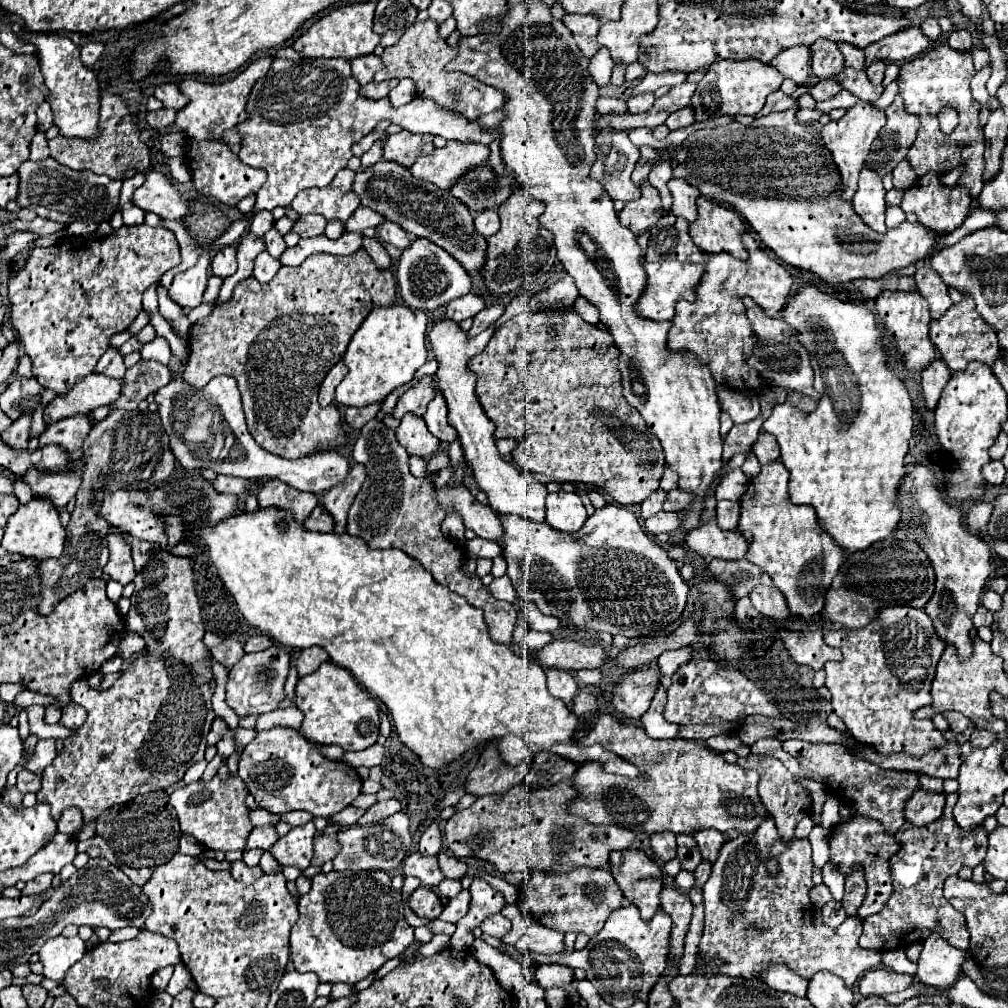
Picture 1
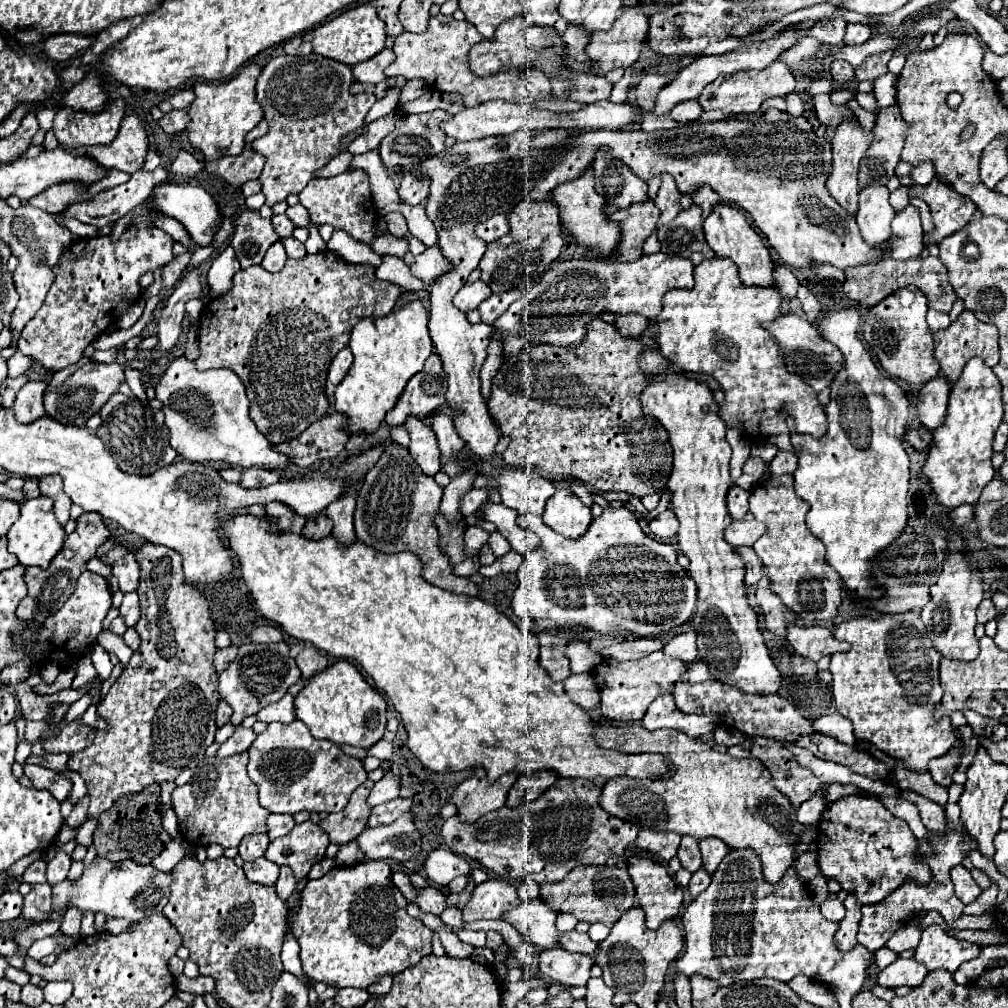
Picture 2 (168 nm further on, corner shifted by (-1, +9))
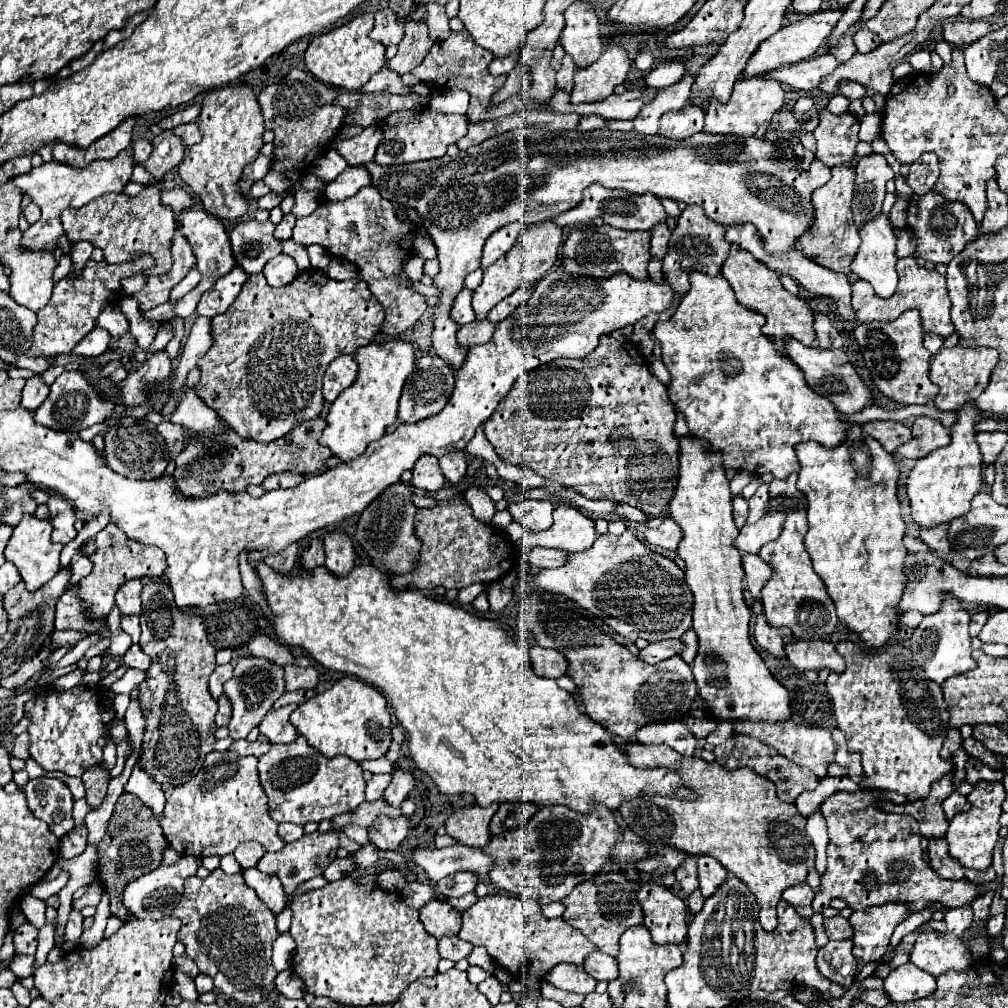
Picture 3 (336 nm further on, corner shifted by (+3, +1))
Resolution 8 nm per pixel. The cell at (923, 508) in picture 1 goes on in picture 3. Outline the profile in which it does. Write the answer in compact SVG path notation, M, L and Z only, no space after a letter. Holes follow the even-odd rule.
M946 595L942 609L934 615L926 615L924 621L918 625L918 629L912 633L910 651L912 651L914 661L924 669L924 675L928 681L942 685L948 677L960 675L960 673L976 667L976 663L970 655L972 647L970 647L968 623L970 623L970 613L966 609L962 609L958 599Z

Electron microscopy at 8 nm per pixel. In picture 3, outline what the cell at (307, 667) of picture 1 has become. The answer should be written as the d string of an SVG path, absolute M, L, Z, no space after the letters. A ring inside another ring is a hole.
M286 665L284 667L284 679L286 679L286 691L314 689L318 683L318 671L314 667Z

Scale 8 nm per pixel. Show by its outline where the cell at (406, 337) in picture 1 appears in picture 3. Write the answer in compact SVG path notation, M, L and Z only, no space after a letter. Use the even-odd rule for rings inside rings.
M406 341L370 343L366 347L360 347L354 353L354 359L360 365L356 383L342 391L340 397L330 405L326 417L328 425L320 437L320 445L326 445L332 451L332 455L336 455L340 461L350 461L362 455L372 441L378 441L386 435L386 427L396 421L398 399L404 381L412 373L412 369L416 369L414 347Z

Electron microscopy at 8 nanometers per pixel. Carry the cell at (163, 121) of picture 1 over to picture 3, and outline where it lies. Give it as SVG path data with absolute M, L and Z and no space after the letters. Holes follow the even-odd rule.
M186 123L186 125L180 125L174 129L174 133L182 139L182 143L186 145L196 145L202 141L202 133L198 129L198 123Z

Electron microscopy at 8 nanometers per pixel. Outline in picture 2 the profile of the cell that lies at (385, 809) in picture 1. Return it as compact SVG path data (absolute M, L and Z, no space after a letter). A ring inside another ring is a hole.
M396 797L388 803L382 803L382 805L376 805L370 813L370 819L368 819L368 825L380 825L380 823L392 823L396 821L402 813L410 811L410 805L412 805L412 799L404 799L404 797Z

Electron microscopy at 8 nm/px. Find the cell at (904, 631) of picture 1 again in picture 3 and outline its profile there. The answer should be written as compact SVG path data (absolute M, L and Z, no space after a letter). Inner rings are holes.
M852 641L836 643L836 651L846 661L846 671L842 675L830 673L826 689L834 703L834 715L838 719L838 729L846 735L848 751L862 755L864 777L860 781L862 789L882 789L894 791L900 795L916 793L918 799L928 797L932 783L940 781L946 773L952 771L952 763L946 763L940 757L940 749L948 731L948 709L942 697L940 685L924 679L924 673L916 669L912 651L902 645L888 645L878 653L864 653Z

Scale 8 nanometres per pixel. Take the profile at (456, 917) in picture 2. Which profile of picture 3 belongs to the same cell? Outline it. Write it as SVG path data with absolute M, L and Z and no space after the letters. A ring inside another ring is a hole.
M442 937L438 941L438 951L442 959L450 959L450 961L460 961L466 959L472 953L472 945L462 941L460 937Z

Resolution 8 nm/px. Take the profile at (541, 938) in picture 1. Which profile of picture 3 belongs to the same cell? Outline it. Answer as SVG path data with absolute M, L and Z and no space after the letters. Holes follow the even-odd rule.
M594 951L584 961L584 971L592 975L596 981L612 981L618 977L616 959L610 955L604 955L600 951Z

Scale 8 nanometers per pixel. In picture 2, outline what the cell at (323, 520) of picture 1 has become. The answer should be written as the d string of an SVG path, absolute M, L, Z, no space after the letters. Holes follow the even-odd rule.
M320 513L316 517L308 517L304 529L302 529L302 535L306 537L326 537L332 533L332 521Z

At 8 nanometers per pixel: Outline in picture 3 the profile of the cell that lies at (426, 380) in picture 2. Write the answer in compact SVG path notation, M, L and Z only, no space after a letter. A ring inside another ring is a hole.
M424 353L416 359L416 369L412 371L412 375L408 375L408 381L404 383L402 389L402 397L400 397L400 409L398 409L398 419L394 425L390 425L386 431L392 433L398 425L402 423L418 423L430 415L436 415L444 409L444 405L448 403L448 397L452 395L454 389L454 373L450 369L450 365L440 359L434 353Z

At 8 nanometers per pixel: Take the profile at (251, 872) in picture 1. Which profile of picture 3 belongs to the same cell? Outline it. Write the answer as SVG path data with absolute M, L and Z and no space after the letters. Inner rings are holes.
M246 869L242 873L246 883L258 893L258 897L274 915L278 915L288 905L288 895L284 893L284 887L276 875L264 875L258 869Z

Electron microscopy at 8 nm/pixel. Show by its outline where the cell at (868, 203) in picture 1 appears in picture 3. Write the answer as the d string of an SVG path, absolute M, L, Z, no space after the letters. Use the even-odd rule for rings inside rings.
M878 215L860 229L862 245L852 261L852 273L868 281L880 297L892 297L898 285L896 237L890 221Z

